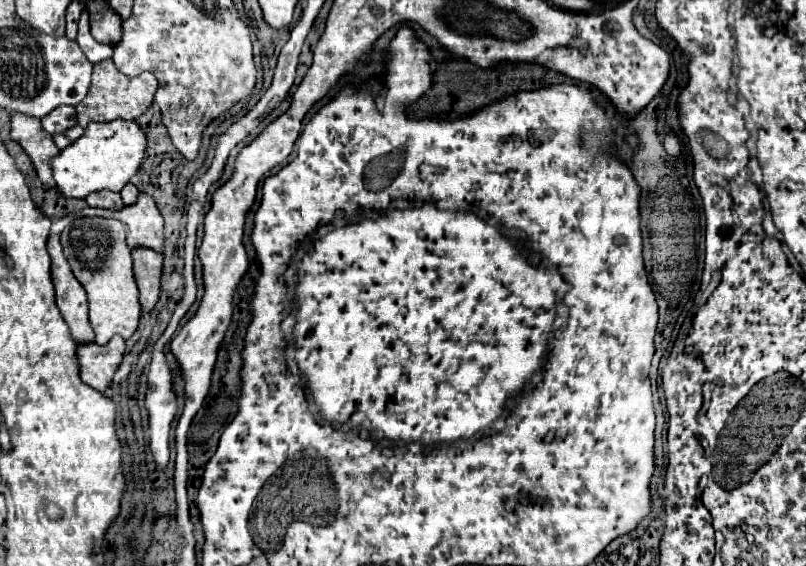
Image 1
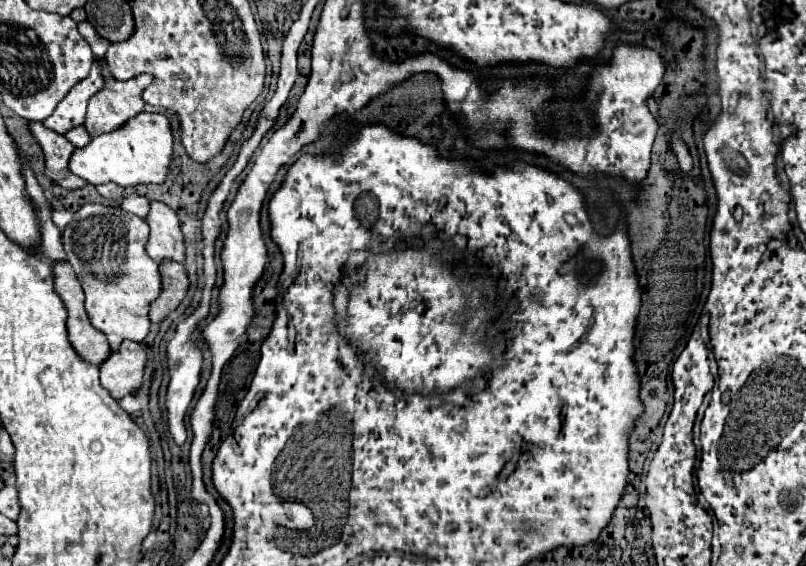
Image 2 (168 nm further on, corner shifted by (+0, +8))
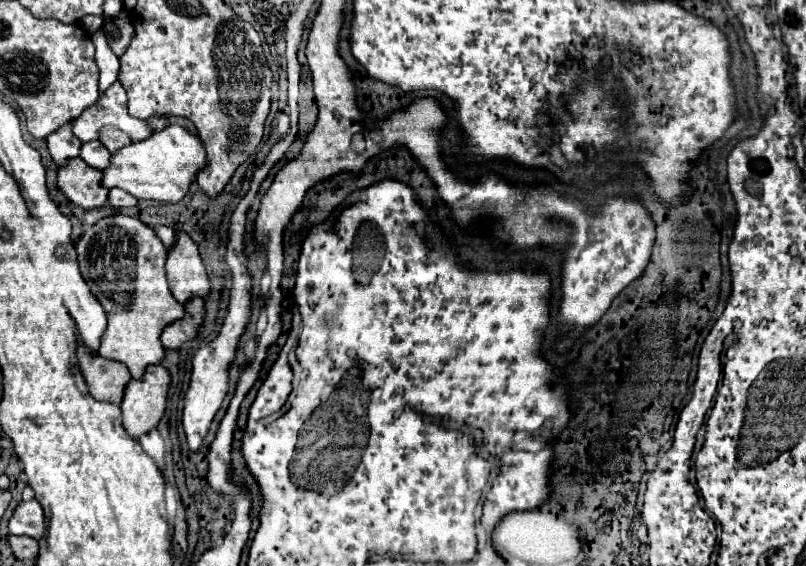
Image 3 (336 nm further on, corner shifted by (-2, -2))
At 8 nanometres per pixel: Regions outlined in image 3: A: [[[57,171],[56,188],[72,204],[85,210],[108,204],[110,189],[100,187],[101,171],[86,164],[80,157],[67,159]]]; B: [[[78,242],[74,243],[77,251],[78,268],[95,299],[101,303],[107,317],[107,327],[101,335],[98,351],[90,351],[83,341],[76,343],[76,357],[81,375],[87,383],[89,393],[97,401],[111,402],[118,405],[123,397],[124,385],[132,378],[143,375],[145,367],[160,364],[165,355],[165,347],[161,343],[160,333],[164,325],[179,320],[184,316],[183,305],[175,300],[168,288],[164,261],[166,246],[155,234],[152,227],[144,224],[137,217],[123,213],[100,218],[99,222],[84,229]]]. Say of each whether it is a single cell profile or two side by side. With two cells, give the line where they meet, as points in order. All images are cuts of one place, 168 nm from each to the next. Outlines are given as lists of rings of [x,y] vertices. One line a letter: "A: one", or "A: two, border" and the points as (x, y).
A: one
B: two, border (97, 352), (104, 357), (121, 362), (132, 376)

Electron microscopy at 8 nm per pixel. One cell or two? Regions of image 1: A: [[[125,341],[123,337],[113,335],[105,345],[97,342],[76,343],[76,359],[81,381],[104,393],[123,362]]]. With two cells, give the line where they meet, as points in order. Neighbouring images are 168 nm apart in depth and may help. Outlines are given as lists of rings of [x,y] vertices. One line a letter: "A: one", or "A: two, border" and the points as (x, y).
A: one

